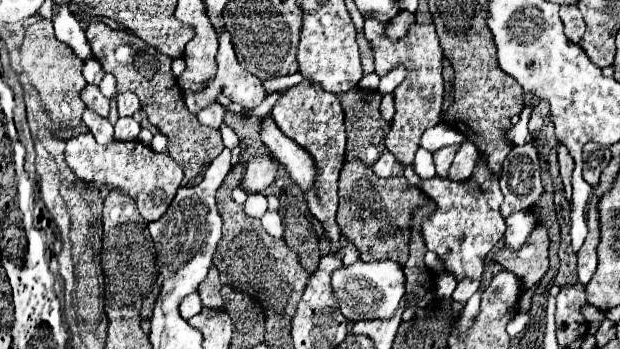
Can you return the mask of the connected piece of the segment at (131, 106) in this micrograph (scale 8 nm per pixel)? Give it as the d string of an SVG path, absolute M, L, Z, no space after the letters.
M121 93L121 95L117 95L117 109L119 109L121 117L127 117L127 115L133 115L135 111L139 111L141 103L139 103L137 95Z

